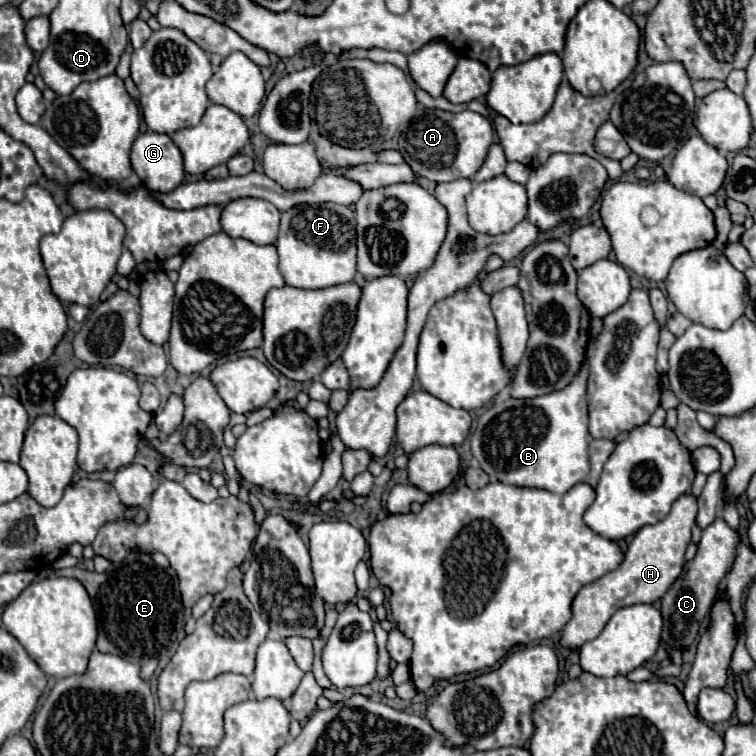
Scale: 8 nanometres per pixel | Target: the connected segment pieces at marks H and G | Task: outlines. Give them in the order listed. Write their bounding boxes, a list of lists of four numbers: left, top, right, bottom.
[[559,491,697,649],[131,131,185,191]]

